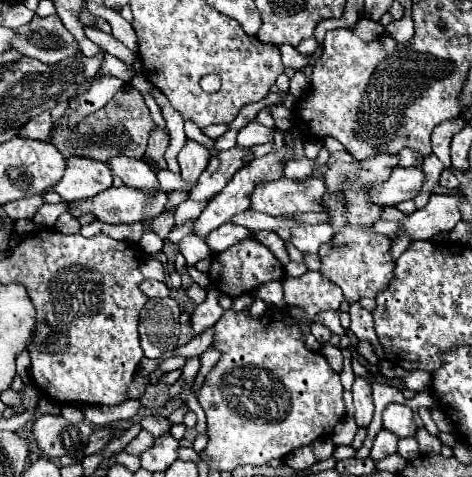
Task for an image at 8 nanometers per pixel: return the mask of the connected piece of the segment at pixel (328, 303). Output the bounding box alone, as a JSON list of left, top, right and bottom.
[283,271,343,317]

